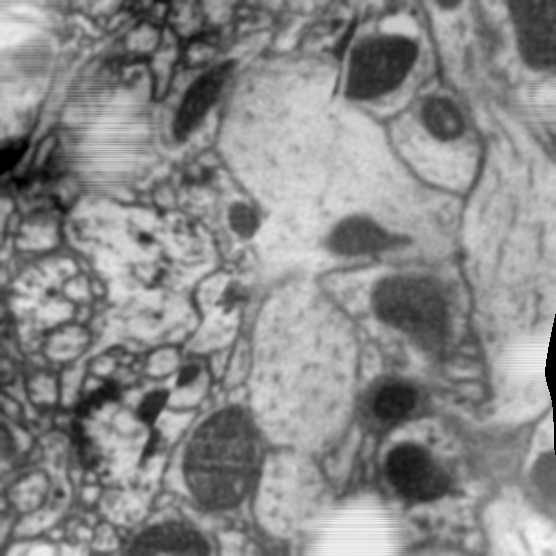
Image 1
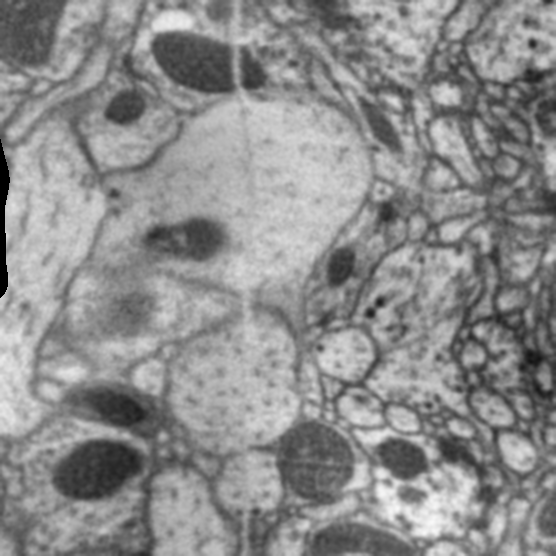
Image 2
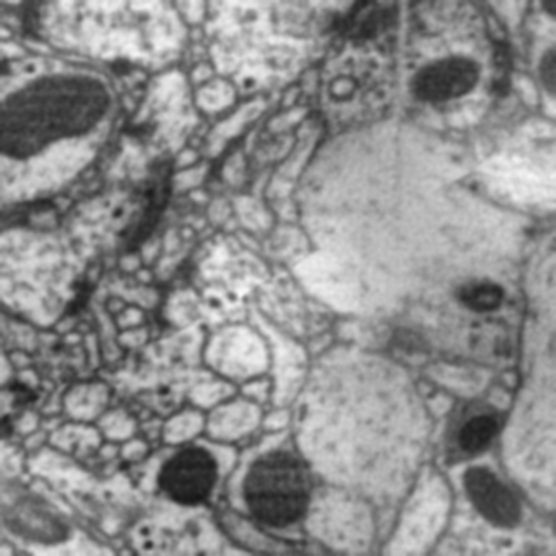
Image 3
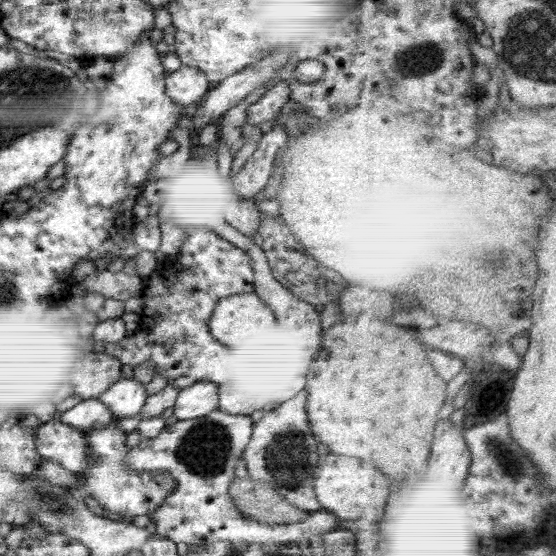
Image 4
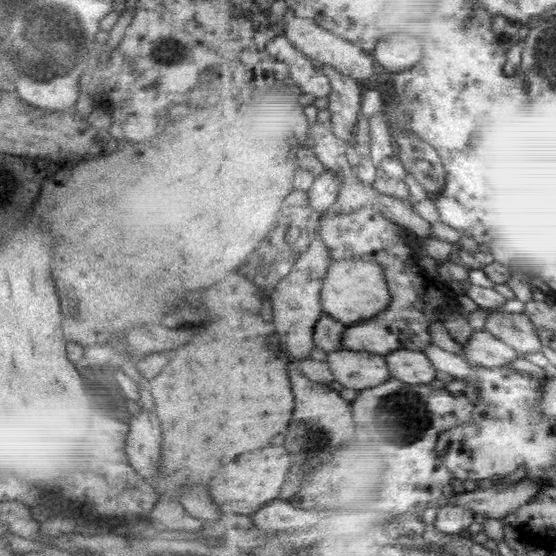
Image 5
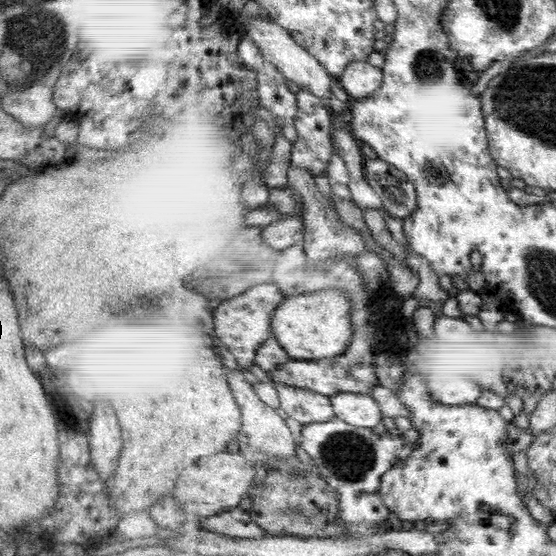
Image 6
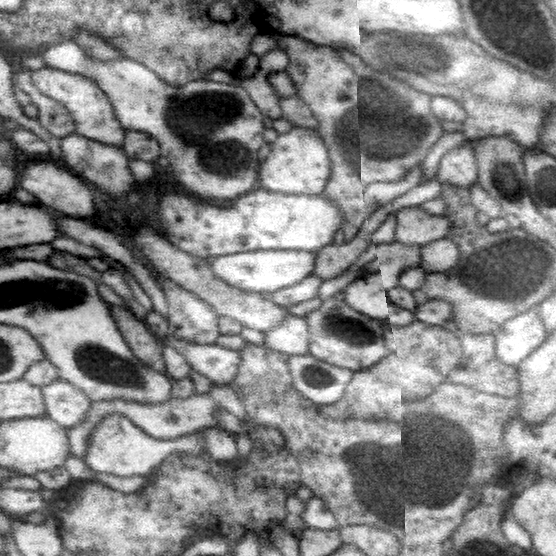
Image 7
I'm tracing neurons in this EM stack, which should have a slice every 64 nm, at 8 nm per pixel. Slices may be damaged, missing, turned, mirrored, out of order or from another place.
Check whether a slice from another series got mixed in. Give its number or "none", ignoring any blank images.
7

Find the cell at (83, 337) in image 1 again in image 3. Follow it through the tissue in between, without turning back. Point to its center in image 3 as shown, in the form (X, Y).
(85, 400)

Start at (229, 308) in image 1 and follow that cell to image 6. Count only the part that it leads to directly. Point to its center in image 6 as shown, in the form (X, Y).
(314, 327)

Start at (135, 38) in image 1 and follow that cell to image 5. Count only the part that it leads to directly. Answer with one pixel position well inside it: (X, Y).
(400, 51)

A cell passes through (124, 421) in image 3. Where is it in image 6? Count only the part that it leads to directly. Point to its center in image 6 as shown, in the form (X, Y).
(454, 388)

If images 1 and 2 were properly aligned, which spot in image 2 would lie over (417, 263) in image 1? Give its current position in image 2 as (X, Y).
(136, 257)

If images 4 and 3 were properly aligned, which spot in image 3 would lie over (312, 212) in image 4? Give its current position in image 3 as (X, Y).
(338, 227)

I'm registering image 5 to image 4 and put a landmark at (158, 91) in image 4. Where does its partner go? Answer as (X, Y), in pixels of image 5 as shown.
(435, 56)

